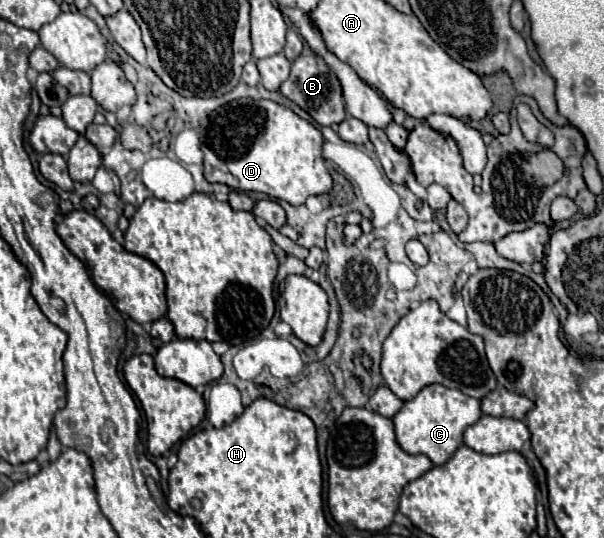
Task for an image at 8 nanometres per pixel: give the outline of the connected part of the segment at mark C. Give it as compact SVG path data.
M430 384L422 388L416 398L404 402L402 410L392 418L396 442L408 454L424 454L432 460L432 464L444 464L456 448L462 444L464 430L474 424L482 416L480 402L472 396L466 396L460 390L446 388L442 384Z

